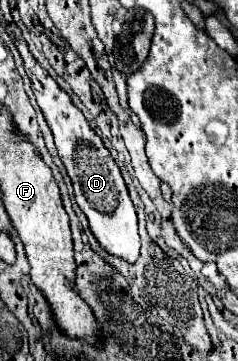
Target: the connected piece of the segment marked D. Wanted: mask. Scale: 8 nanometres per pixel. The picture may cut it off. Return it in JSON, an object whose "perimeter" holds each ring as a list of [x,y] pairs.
{"perimeter":[[[27,50],[27,58],[23,58],[23,66],[25,66],[25,74],[31,80],[31,88],[37,98],[37,104],[53,132],[55,148],[61,156],[61,162],[73,182],[75,200],[89,220],[91,234],[95,236],[95,240],[105,252],[133,264],[139,258],[137,214],[115,160],[111,158],[109,150],[103,146],[101,138],[89,128],[83,112],[71,102],[69,94],[61,90],[57,82],[37,64],[37,60],[31,56],[29,50]]]}

